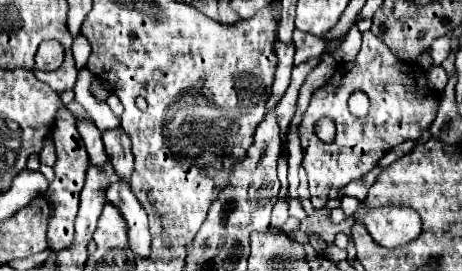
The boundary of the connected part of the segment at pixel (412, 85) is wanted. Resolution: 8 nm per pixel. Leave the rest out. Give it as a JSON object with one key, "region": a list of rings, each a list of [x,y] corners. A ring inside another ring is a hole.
{"region":[[[372,31],[362,33],[362,49],[354,61],[340,63],[334,77],[314,91],[304,119],[298,127],[302,145],[302,167],[306,169],[310,183],[310,201],[316,209],[326,205],[330,189],[340,189],[354,179],[362,179],[378,159],[392,147],[408,141],[420,139],[424,129],[432,125],[438,111],[438,93],[428,87],[426,71],[400,61]],[[354,91],[362,91],[370,99],[370,111],[366,117],[356,117],[348,111],[348,97]],[[320,117],[330,117],[336,123],[334,143],[324,143],[318,139],[314,125]]]}

